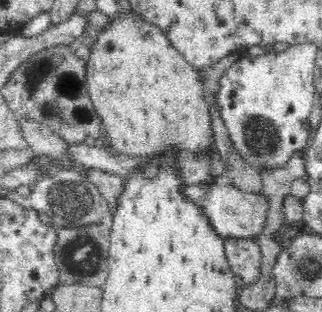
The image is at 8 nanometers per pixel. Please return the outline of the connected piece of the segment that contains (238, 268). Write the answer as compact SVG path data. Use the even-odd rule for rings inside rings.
M256 239L223 240L227 261L232 272L241 278L246 286L254 284L260 278L261 248Z

